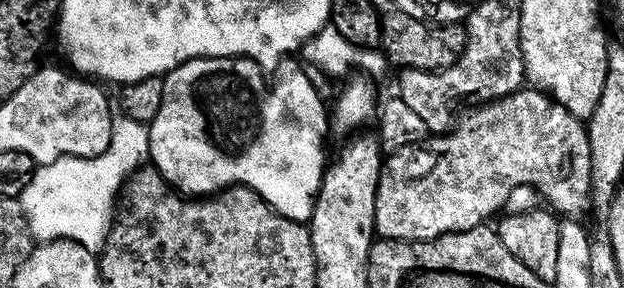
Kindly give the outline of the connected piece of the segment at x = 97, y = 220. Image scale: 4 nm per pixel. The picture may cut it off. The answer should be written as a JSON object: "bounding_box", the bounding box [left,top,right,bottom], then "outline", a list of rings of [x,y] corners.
{"bounding_box":[18,122,144,252],"outline":[[[128,122],[122,123],[124,125],[119,125],[118,130],[124,135],[120,135],[119,132],[115,133],[110,139],[107,146],[105,146],[104,151],[99,154],[96,154],[94,157],[88,158],[54,158],[51,159],[43,164],[37,165],[35,169],[33,169],[31,178],[28,179],[27,182],[24,184],[23,190],[20,191],[18,197],[20,200],[20,207],[24,209],[24,216],[28,218],[29,228],[31,230],[31,235],[33,239],[37,243],[43,244],[45,242],[54,242],[57,240],[69,240],[71,242],[77,242],[79,246],[83,246],[85,250],[89,252],[96,252],[99,251],[100,247],[104,245],[104,236],[108,232],[108,228],[110,225],[110,219],[113,217],[114,214],[114,203],[118,197],[118,191],[121,186],[124,185],[124,180],[134,170],[141,162],[139,162],[140,158],[143,159],[144,152],[143,149],[132,142],[131,138],[128,136],[131,134],[133,125]]]}

